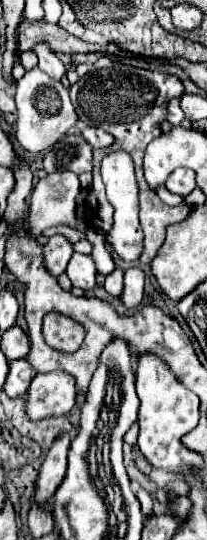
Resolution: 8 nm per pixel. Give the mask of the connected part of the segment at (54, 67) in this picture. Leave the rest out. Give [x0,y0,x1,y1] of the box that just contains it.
[33,44,67,82]

